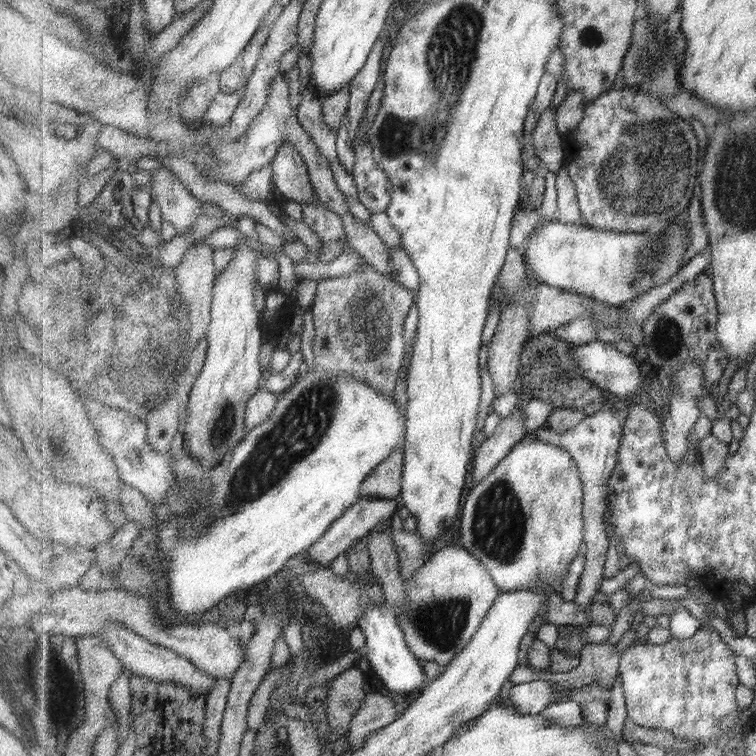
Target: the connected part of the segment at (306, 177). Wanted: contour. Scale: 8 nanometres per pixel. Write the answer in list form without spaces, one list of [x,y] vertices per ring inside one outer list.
[[[290,145],[281,148],[270,166],[274,175],[274,187],[277,187],[282,198],[299,204],[315,203],[318,200],[308,167],[295,148]]]

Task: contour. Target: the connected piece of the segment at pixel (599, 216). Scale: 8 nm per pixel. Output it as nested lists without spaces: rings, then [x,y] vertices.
[[[624,87],[621,90],[613,88],[603,93],[594,101],[591,101],[585,109],[585,114],[579,126],[565,133],[562,138],[566,145],[564,166],[568,171],[568,176],[575,184],[578,205],[580,206],[581,213],[583,213],[583,217],[585,217],[585,224],[593,227],[607,228],[607,230],[615,232],[652,233],[666,229],[673,219],[686,214],[689,202],[693,198],[693,190],[697,186],[697,164],[699,164],[699,154],[701,154],[699,152],[700,141],[695,135],[691,124],[683,121],[683,118],[675,117],[671,110],[667,110],[663,106],[663,102],[659,97],[647,95],[645,91],[641,91],[637,87]]]

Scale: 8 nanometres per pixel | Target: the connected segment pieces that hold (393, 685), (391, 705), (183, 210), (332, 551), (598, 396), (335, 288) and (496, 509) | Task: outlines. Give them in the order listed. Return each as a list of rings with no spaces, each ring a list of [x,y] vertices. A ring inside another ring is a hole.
[[[387,602],[381,605],[370,605],[358,626],[365,636],[366,646],[363,652],[365,660],[381,683],[396,694],[420,693],[427,684],[424,664],[407,645],[406,634],[399,625],[395,610]]]
[[[367,694],[363,705],[359,707],[355,717],[351,719],[349,727],[348,743],[352,750],[358,750],[364,746],[371,733],[395,722],[399,718],[399,706],[393,698],[383,694]]]
[[[163,168],[153,171],[152,196],[160,206],[164,220],[171,222],[179,235],[189,232],[193,222],[203,214],[203,205],[193,192],[173,176],[173,172]]]
[[[361,496],[353,506],[345,511],[343,516],[335,520],[335,523],[331,525],[327,534],[323,535],[323,538],[315,542],[315,546],[307,551],[307,560],[311,560],[313,564],[319,564],[319,566],[329,568],[331,562],[333,562],[337,556],[341,556],[352,544],[368,536],[371,530],[377,527],[383,519],[387,519],[395,514],[395,510],[397,510],[395,499],[385,500],[383,498],[367,498]]]
[[[555,330],[531,336],[527,339],[521,369],[514,390],[523,390],[523,376],[527,374],[527,388],[533,399],[540,399],[550,403],[554,408],[572,409],[582,411],[586,417],[600,412],[602,409],[615,409],[615,404],[605,396],[603,389],[583,377],[583,369],[579,369],[579,363],[575,363],[575,357],[571,356],[573,346],[563,339],[559,339]]]
[[[366,261],[364,266],[356,272],[347,276],[321,278],[318,281],[317,289],[311,307],[315,317],[315,359],[314,367],[337,372],[338,374],[349,374],[357,380],[366,381],[373,388],[377,388],[383,396],[395,396],[395,386],[399,378],[399,370],[403,366],[405,354],[405,320],[415,304],[414,291],[397,284],[395,280],[384,276]]]
[[[539,438],[521,440],[481,484],[469,489],[460,517],[461,545],[491,570],[502,593],[521,588],[557,593],[571,562],[581,558],[586,534],[584,498],[579,467],[569,451]]]

